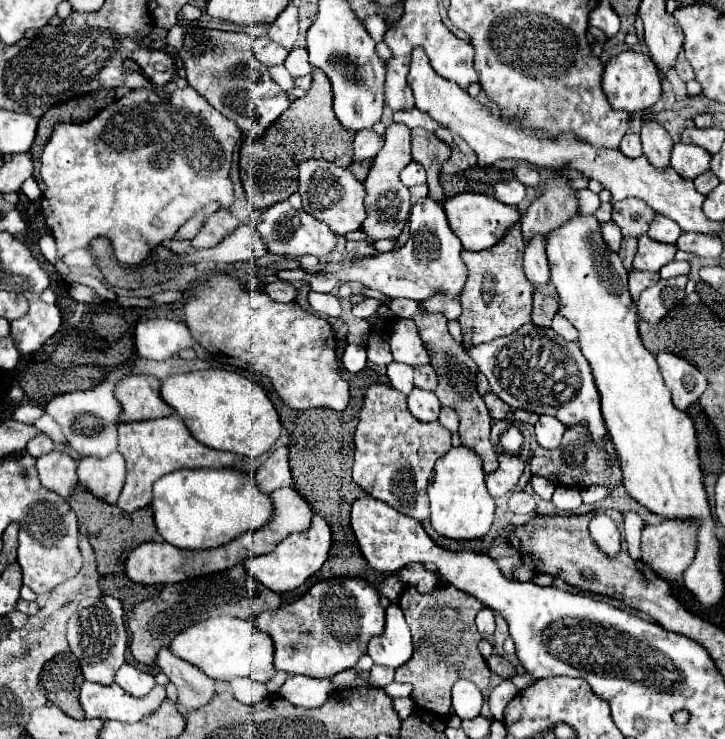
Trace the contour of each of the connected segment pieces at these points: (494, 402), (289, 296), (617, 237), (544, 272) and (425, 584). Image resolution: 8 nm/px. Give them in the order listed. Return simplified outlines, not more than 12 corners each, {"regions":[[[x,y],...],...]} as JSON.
{"regions":[[[494,392],[484,396],[492,420],[512,418],[512,408]],[[282,280],[264,292],[276,302],[294,302],[298,290]],[[612,220],[600,224],[608,248],[618,252],[622,232]],[[540,236],[526,242],[524,272],[532,286],[550,282]],[[422,564],[400,570],[404,586],[414,586],[420,594],[442,586],[438,572]]]}

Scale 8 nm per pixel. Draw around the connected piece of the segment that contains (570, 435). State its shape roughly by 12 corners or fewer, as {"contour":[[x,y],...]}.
{"contour":[[586,424],[566,428],[556,450],[536,448],[534,476],[554,484],[610,488],[622,482],[608,438]]}

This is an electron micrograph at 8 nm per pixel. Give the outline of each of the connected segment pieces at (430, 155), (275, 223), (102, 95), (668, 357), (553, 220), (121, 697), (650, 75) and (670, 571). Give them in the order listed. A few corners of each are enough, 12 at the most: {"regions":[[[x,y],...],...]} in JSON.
{"regions":[[[428,130],[412,132],[412,160],[428,176],[428,196],[442,202],[440,170],[450,146]],[[288,202],[266,208],[256,230],[268,250],[326,258],[334,234]],[[114,90],[98,92],[50,108],[40,118],[30,148],[34,166],[60,122],[88,122],[114,100]],[[676,354],[656,360],[676,408],[686,410],[706,390],[704,374]],[[566,178],[548,180],[522,214],[524,238],[550,232],[576,214]],[[80,686],[86,718],[136,722],[164,700],[164,686],[134,700],[120,686]],[[650,56],[606,62],[602,90],[614,110],[640,112],[662,92]],[[664,520],[642,530],[642,562],[682,588],[696,528]]]}

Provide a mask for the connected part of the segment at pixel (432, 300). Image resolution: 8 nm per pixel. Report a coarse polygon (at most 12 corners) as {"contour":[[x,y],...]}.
{"contour":[[442,292],[420,302],[424,314],[444,314],[456,320],[462,312],[456,296]]}

